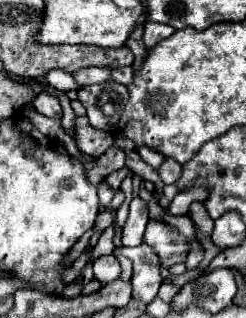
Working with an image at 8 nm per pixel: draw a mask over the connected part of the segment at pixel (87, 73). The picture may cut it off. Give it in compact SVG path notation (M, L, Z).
M82 67L72 73L74 81L78 85L92 85L92 83L104 83L108 81L108 67Z

